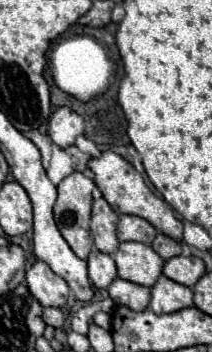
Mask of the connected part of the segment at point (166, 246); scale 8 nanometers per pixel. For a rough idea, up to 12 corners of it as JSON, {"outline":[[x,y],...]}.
{"outline":[[161,233],[151,247],[163,261],[181,253],[181,245]]}

